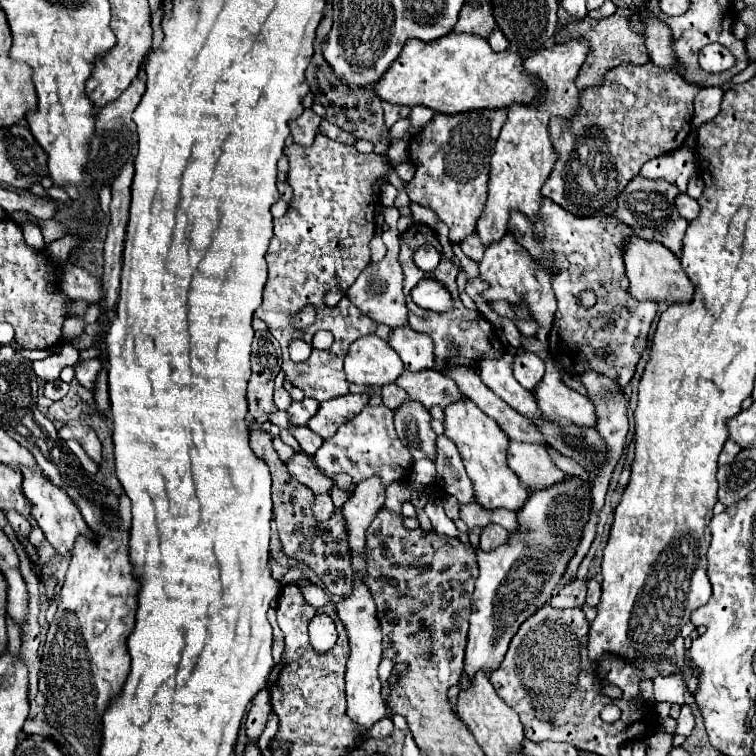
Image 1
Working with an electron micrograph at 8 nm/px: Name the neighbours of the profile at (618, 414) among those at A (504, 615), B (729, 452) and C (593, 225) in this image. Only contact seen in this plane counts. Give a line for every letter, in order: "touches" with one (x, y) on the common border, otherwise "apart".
A: touches (582, 530)
B: apart
C: touches (604, 375)

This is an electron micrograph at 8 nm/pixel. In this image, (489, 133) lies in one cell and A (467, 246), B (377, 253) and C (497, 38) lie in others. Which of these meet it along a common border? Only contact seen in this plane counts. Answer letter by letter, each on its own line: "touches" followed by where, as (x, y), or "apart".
A: touches (466, 236)
B: apart
C: apart

